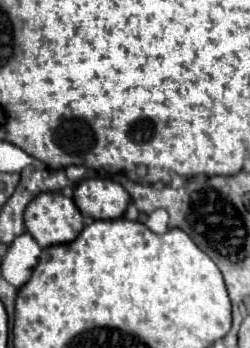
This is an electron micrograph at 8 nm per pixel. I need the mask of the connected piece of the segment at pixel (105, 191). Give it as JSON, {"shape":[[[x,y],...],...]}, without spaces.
{"shape":[[[85,178],[75,186],[73,200],[83,216],[95,220],[115,220],[125,216],[131,204],[129,192],[111,178]]]}

